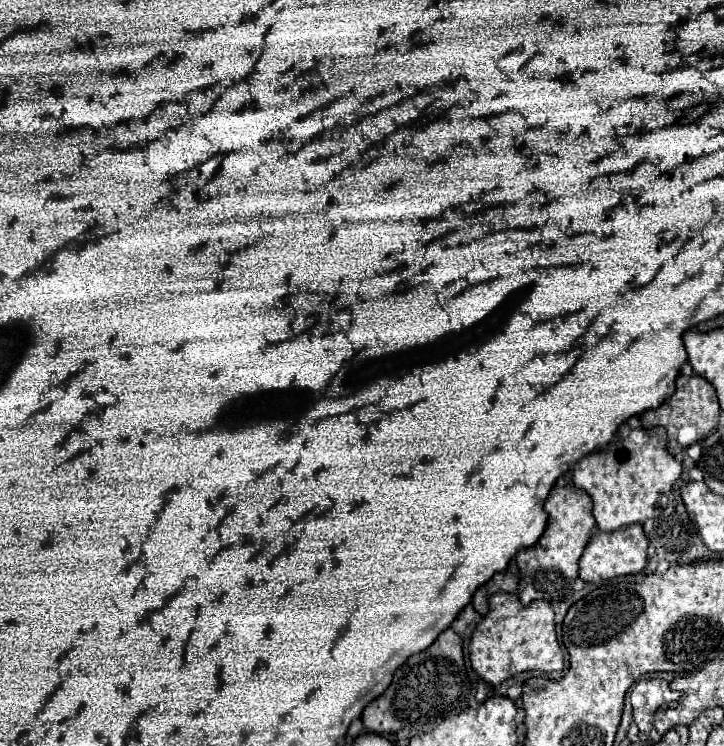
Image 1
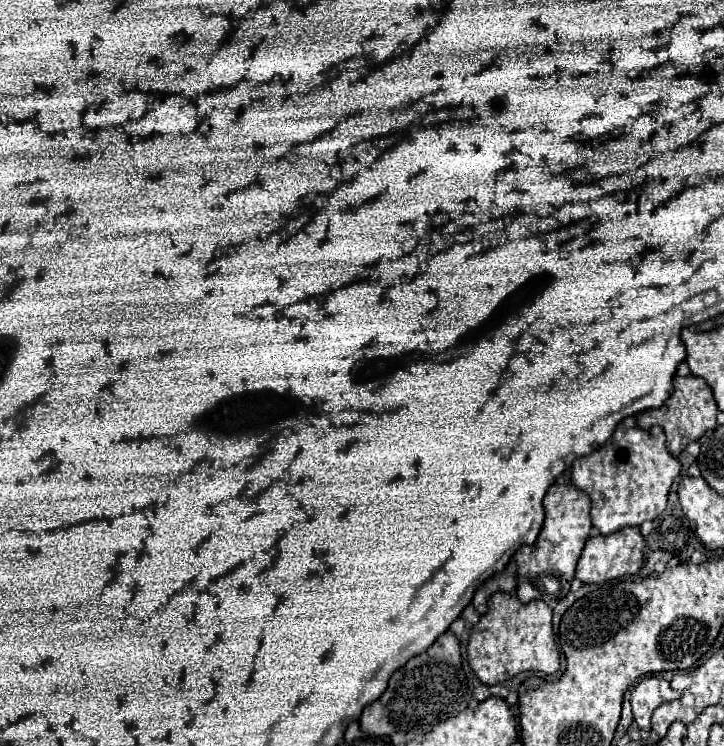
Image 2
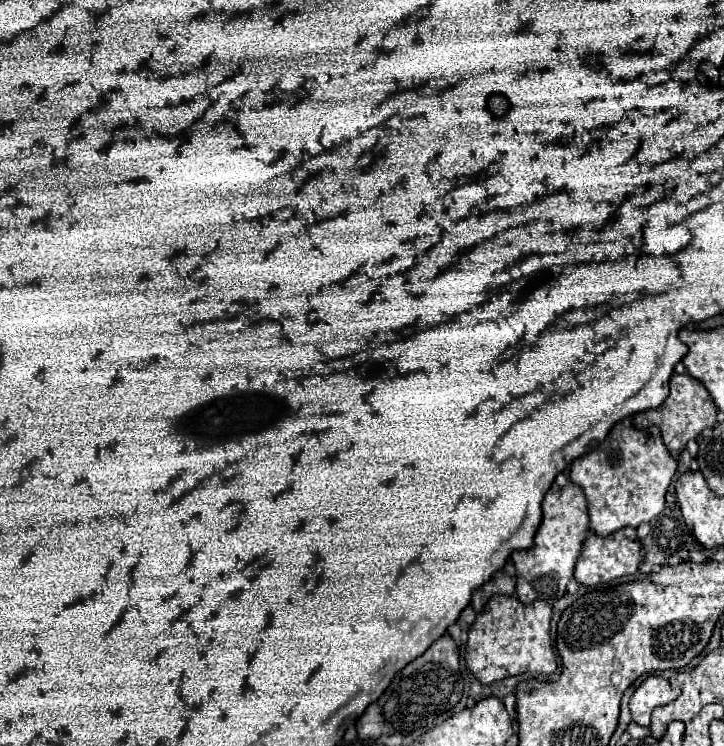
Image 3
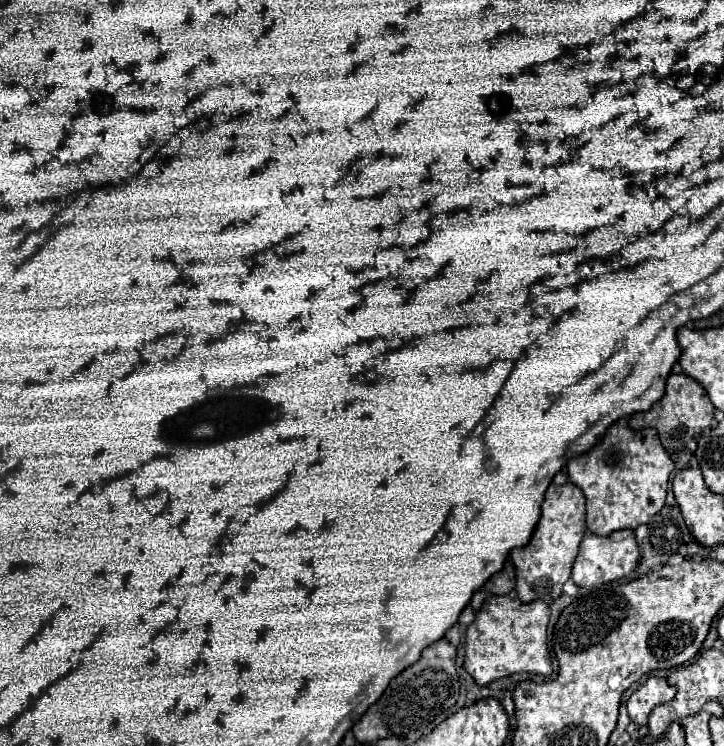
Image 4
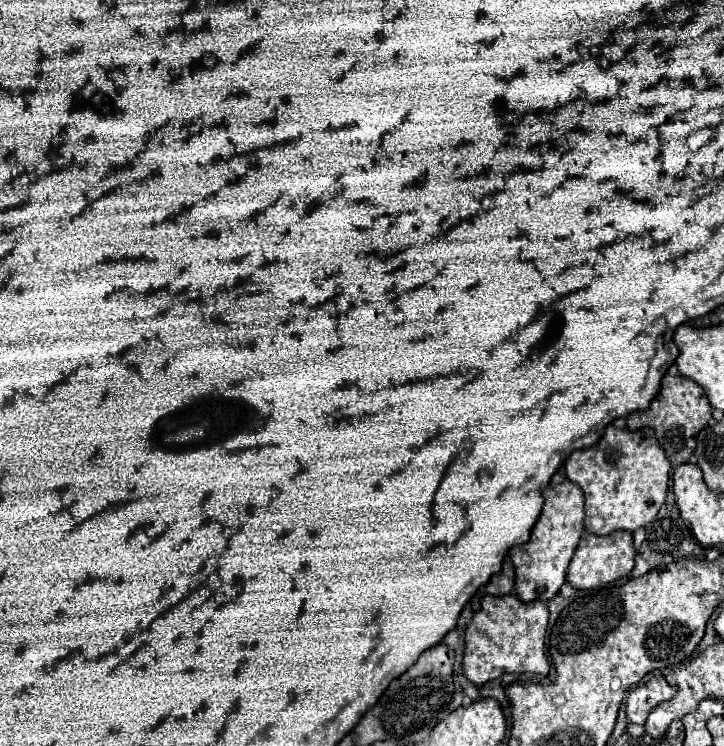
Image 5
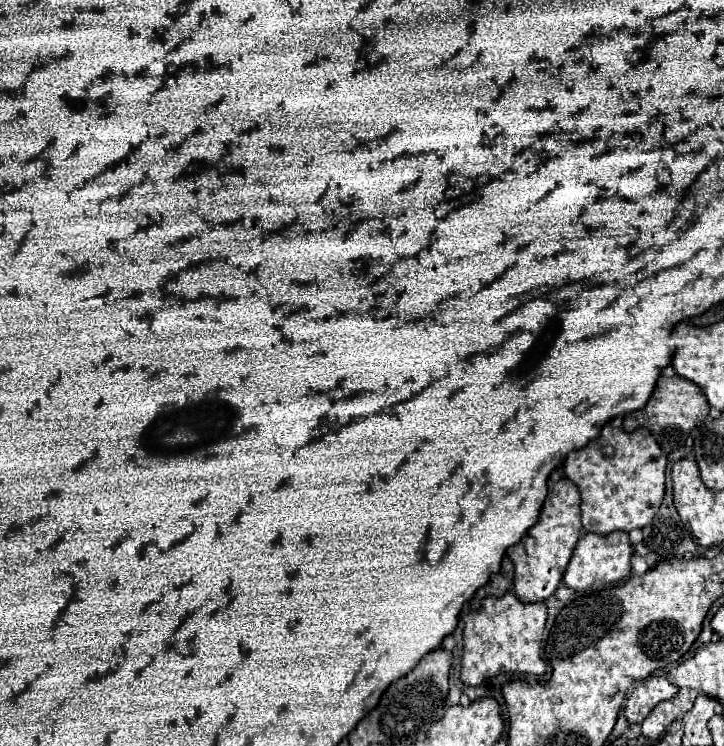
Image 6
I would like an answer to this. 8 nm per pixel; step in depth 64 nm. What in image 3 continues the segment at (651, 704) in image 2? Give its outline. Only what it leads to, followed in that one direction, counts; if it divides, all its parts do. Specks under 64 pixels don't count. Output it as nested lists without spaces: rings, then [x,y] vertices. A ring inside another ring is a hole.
[[[648,676],[638,686],[634,696],[630,698],[632,720],[636,724],[640,724],[640,726],[648,726],[652,710],[662,706],[662,704],[668,704],[668,702],[676,700],[678,694],[680,694],[680,690],[672,688],[666,678],[662,678],[662,676]]]

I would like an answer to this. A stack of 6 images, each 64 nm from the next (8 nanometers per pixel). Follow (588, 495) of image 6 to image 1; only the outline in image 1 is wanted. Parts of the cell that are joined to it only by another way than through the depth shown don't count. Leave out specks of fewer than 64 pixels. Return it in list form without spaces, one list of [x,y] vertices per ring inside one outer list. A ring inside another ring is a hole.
[[[624,424],[624,426],[620,426],[614,440],[604,450],[592,452],[592,454],[588,454],[576,462],[574,484],[590,494],[590,498],[594,502],[596,526],[602,532],[614,532],[622,526],[636,524],[636,522],[642,524],[648,518],[660,516],[660,512],[668,504],[668,494],[670,494],[674,482],[680,478],[680,474],[682,474],[682,464],[672,454],[668,454],[666,430],[662,426],[646,430],[646,428],[626,428],[626,424]]]

